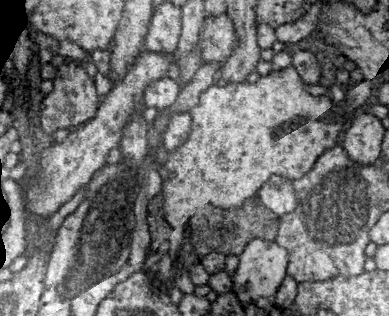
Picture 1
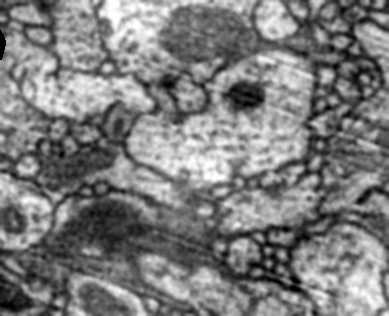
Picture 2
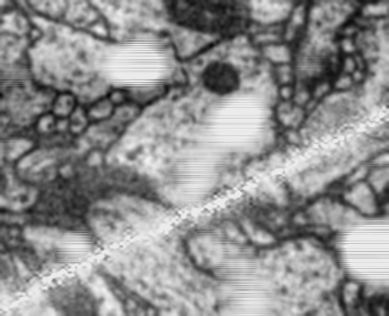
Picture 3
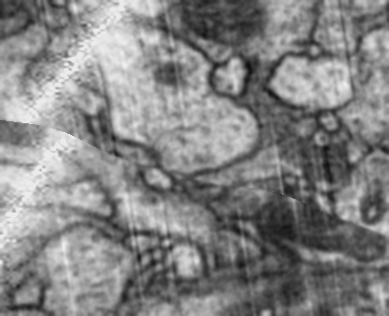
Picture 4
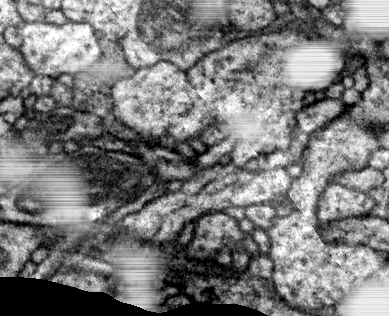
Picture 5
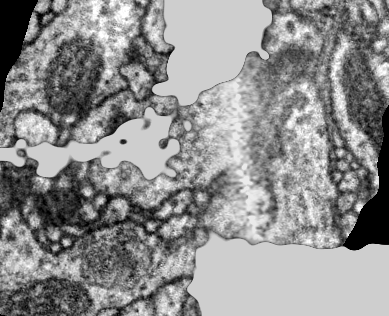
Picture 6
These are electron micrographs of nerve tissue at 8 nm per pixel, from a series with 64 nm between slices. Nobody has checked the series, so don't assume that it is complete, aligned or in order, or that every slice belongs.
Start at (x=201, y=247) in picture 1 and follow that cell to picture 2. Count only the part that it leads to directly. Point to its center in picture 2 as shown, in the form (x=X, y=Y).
(x=116, y=122)

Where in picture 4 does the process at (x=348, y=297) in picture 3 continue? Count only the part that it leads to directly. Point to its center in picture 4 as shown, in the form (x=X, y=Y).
(x=30, y=294)

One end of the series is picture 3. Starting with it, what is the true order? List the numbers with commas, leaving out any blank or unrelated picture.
3, 6, 2, 4, 5, 1

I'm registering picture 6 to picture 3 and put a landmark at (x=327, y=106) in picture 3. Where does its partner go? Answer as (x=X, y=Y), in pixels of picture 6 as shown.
(x=95, y=237)

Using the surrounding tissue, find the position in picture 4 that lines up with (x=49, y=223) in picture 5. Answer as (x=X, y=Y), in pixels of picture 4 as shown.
(x=350, y=268)

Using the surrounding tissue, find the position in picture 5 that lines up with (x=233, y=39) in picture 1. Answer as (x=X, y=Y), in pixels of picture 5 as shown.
(x=344, y=130)

